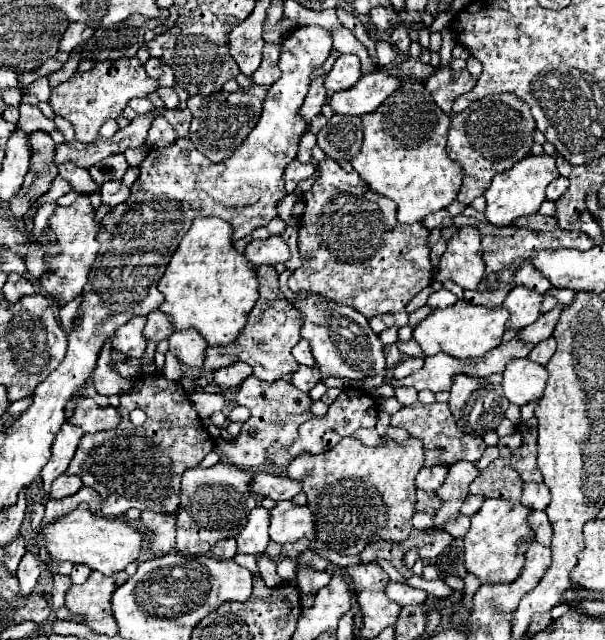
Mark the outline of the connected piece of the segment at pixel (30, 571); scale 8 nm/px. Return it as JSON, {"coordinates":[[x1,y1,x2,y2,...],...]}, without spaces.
{"coordinates":[[27,551,23,555,23,559,21,559,21,563,19,563,19,569,17,569,17,579,19,579,21,591,25,595,29,595,33,591,33,587,35,587,35,583,39,579,39,573,41,573,39,559,31,551]]}

